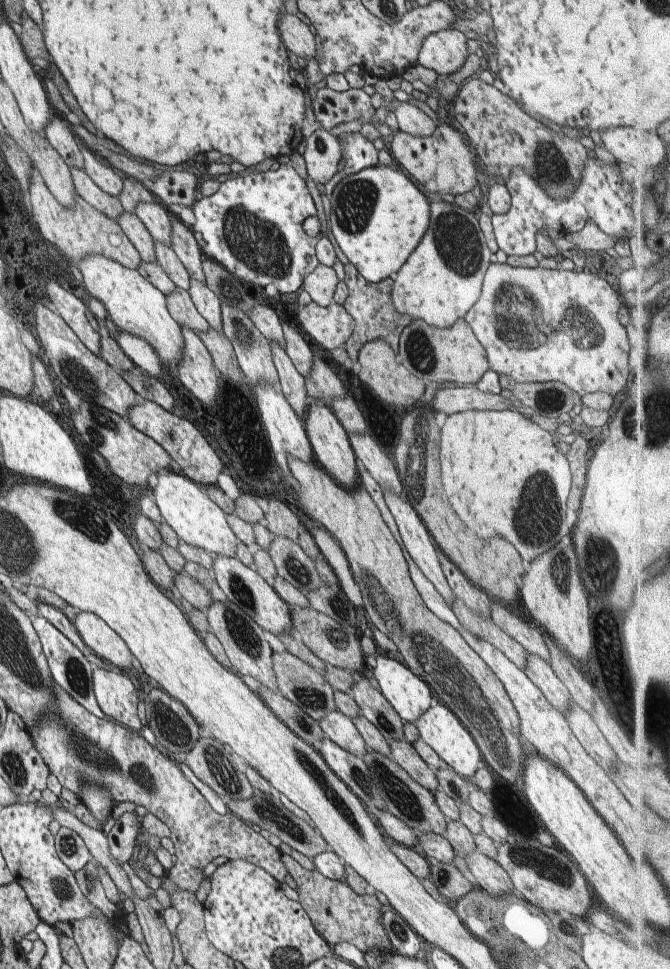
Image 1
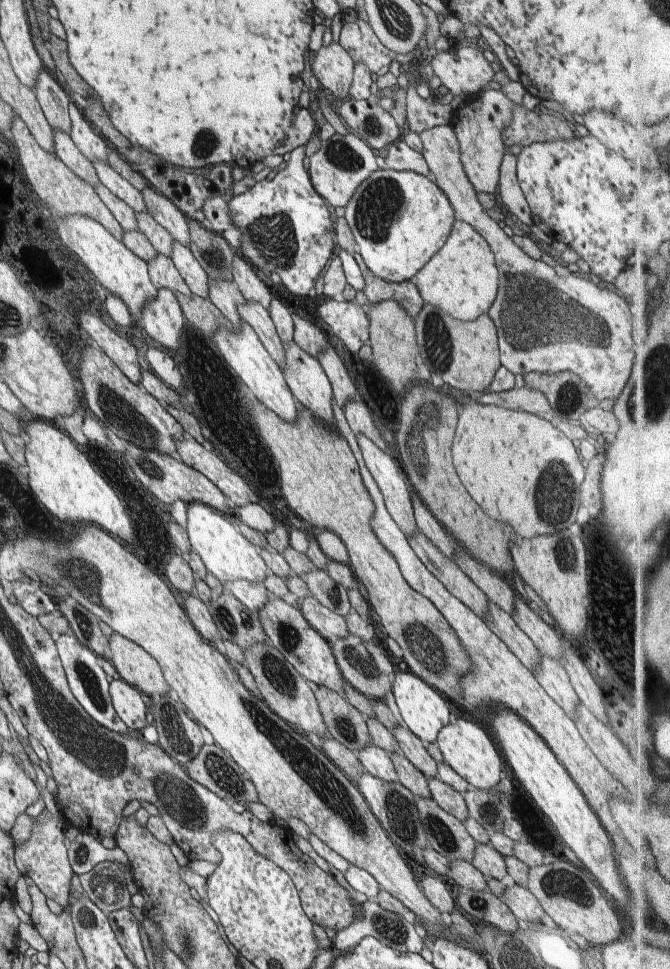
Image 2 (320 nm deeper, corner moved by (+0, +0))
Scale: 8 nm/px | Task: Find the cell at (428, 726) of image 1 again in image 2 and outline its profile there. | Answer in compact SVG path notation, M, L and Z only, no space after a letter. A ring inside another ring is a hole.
M454 717L450 724L443 726L437 734L436 742L443 754L443 760L448 766L452 767L470 787L484 789L486 791L495 788L500 782L502 773L502 758L488 738L488 734L472 720Z

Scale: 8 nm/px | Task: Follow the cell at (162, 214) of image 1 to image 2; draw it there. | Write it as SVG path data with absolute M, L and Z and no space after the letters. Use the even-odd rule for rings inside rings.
M93 162L99 181L111 190L120 200L123 200L133 208L136 213L146 211L146 205L141 192L128 180L125 179L110 163Z

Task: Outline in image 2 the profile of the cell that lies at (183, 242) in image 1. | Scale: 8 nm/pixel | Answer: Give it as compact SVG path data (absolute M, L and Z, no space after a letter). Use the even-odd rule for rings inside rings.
M150 184L141 190L147 211L173 236L174 240L189 246L189 218L172 201Z

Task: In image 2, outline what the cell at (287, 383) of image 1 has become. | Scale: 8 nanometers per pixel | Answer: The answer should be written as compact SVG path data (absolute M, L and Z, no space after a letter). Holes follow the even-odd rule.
M246 301L240 303L237 309L241 320L254 328L270 356L284 370L285 350L267 308L264 308L259 302Z

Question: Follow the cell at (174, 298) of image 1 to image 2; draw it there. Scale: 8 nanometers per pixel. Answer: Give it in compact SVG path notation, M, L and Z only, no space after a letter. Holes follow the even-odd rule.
M158 253L147 262L147 267L152 284L157 289L167 288L189 297L193 295L169 256Z

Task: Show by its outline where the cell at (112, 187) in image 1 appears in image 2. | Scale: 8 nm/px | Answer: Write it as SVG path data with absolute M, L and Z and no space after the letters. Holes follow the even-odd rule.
M76 99L71 101L69 115L71 118L69 135L78 147L78 150L92 162L99 160L100 162L108 163L107 152L109 148L106 142L104 142L104 138L94 132L92 126L90 126L90 120L84 118L81 102Z

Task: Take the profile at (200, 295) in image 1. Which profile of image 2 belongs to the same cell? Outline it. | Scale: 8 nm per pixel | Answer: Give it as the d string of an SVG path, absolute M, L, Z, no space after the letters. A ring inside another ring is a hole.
M174 240L172 252L169 256L174 266L180 272L180 276L188 285L193 295L200 298L209 298L209 278L207 272L200 266L193 252L181 242Z

